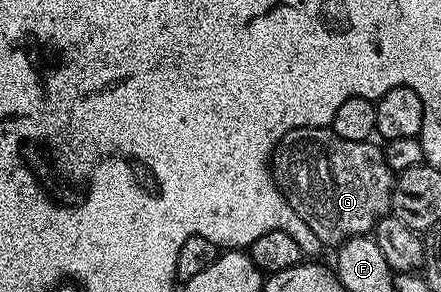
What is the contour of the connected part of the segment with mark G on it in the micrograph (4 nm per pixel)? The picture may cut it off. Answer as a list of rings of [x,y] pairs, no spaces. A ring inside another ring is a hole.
[[[301,126],[278,141],[272,155],[274,182],[296,212],[299,223],[314,231],[323,244],[341,244],[348,238],[369,235],[375,224],[387,217],[396,174],[388,168],[383,147],[374,145],[373,141],[340,140],[333,129],[324,126]]]

